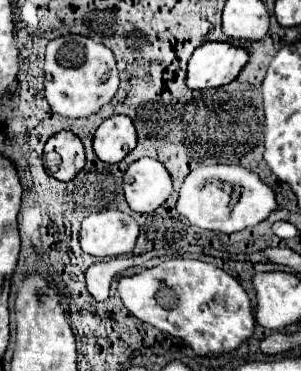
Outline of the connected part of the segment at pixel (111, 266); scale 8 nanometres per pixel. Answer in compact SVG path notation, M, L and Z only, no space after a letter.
M113 257L113 259L107 259L107 261L93 263L93 265L87 269L87 273L85 273L89 293L91 293L97 301L105 301L105 299L109 297L111 279L113 279L115 275L119 275L123 269L131 267L131 265L133 265L133 259L131 259L131 257Z

